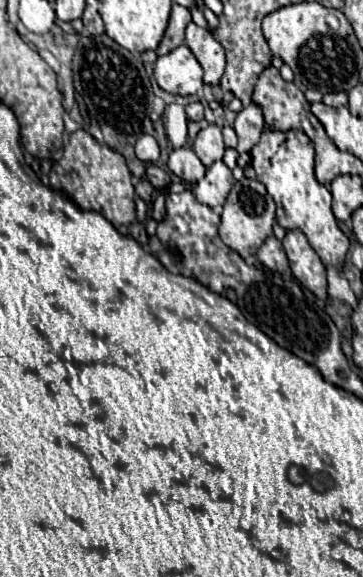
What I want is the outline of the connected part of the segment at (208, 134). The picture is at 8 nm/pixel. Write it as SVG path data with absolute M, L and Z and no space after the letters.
M209 125L207 129L201 129L193 141L193 151L205 167L219 161L225 153L221 129L217 125Z

